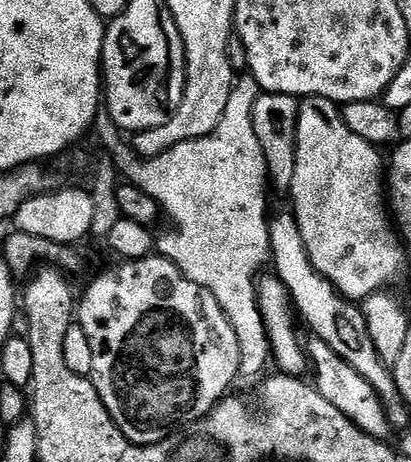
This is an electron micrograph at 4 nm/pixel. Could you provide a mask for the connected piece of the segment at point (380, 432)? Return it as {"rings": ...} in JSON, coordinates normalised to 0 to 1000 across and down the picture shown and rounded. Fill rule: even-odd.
{"rings":[[[764,727],[752,736],[757,740],[742,742],[742,755],[752,768],[759,812],[764,810],[759,827],[771,835],[779,857],[788,857],[788,866],[808,866],[808,874],[818,874],[818,883],[827,883],[827,892],[837,892],[837,900],[847,900],[847,909],[856,909],[856,918],[866,918],[866,926],[876,926],[895,944],[946,950],[954,924],[939,898],[939,879],[925,866],[915,840],[905,840],[905,831],[895,831],[895,823],[886,823],[886,814],[876,814],[876,805],[866,805],[856,788],[818,771],[818,762],[798,753],[788,734]]]}

